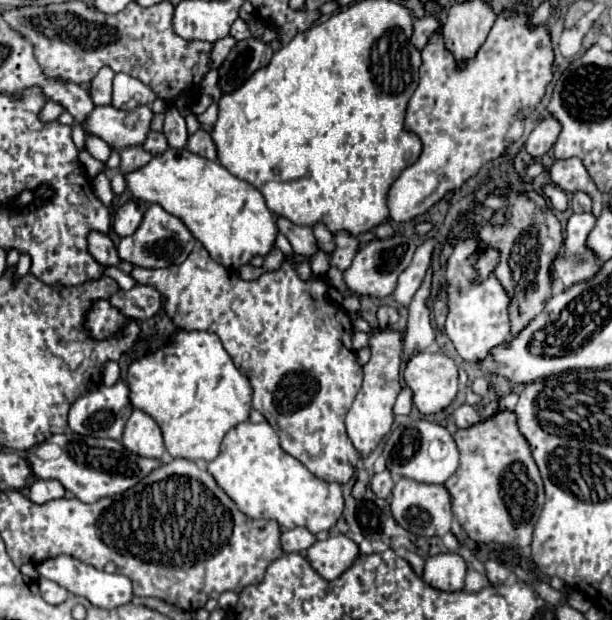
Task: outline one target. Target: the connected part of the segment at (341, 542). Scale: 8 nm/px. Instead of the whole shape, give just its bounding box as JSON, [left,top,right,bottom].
[306,534,360,580]

